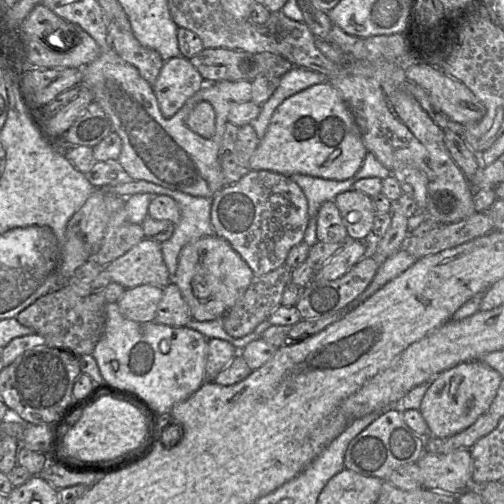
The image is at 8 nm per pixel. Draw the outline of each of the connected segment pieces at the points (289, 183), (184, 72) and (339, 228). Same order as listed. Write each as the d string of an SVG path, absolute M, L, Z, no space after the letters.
M251 170L212 198L210 219L215 234L230 243L255 275L263 275L283 265L291 248L304 241L310 216L303 190L290 176Z
M178 56L163 63L152 88L163 116L169 118L205 84L189 59Z
M335 201L324 202L319 208L316 219L318 241L343 244L349 239Z

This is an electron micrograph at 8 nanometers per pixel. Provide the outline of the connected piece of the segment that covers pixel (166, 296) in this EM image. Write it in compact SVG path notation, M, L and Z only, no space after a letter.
M171 282L163 289L154 322L172 327L182 327L192 319L189 307L178 286Z

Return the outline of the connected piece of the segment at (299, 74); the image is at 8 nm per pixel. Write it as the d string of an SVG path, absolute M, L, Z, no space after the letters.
M294 66L281 77L280 84L272 96L261 105L259 116L250 125L261 140L276 108L290 96L313 85L326 82L326 75L304 67Z

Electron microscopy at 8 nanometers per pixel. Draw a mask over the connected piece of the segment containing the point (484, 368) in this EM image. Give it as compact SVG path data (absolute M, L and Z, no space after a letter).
M480 360L463 362L437 375L429 382L419 411L425 419L429 435L449 438L456 435L484 415L491 406L503 377Z

